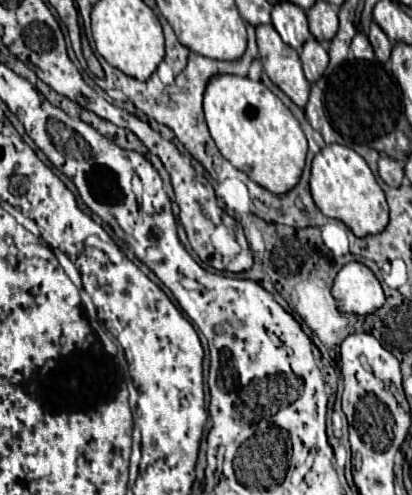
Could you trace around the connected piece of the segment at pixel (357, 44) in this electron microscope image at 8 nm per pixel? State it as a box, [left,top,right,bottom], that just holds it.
[352,33,374,59]

